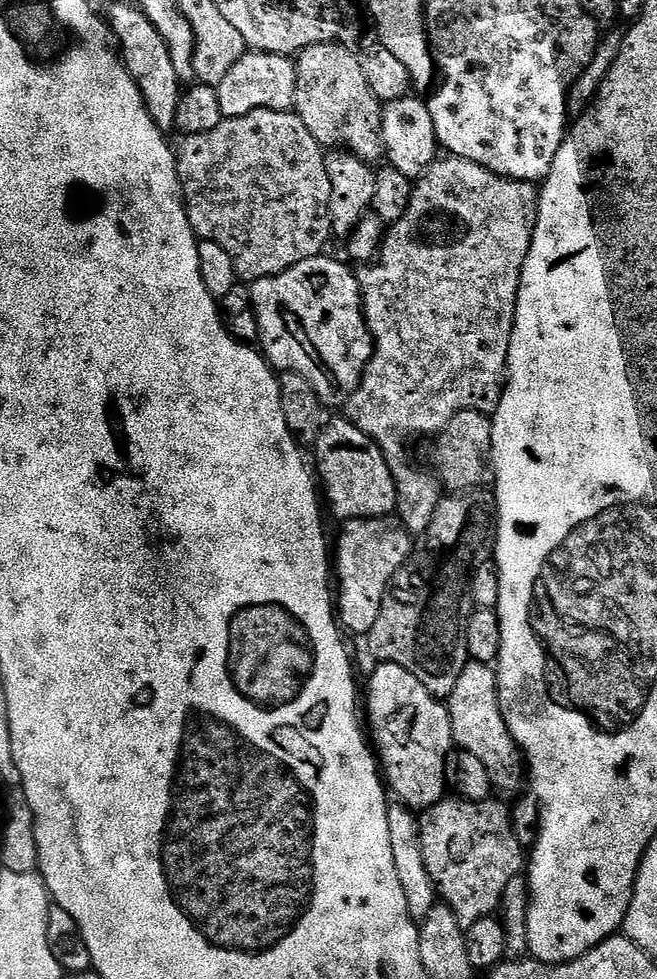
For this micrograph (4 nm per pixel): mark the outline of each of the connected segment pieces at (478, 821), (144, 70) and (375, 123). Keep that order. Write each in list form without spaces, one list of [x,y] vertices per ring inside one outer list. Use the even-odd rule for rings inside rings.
[[[445,798],[432,808],[423,809],[419,822],[426,870],[436,886],[439,899],[447,904],[448,909],[458,918],[461,928],[467,930],[470,926],[474,926],[474,922],[493,915],[501,907],[506,886],[512,878],[521,875],[526,864],[526,849],[518,842],[512,829],[512,813],[509,805],[499,804],[496,798],[486,800]]]
[[[135,3],[114,5],[106,12],[106,23],[118,45],[124,69],[130,74],[130,78],[134,78],[154,126],[158,126],[165,134],[171,133],[176,128],[182,82],[178,78],[178,70],[174,70],[174,62],[170,59],[162,34],[158,34],[154,22],[150,22],[150,18],[146,18],[144,11]]]
[[[342,42],[310,46],[294,60],[296,66],[296,115],[306,122],[306,130],[325,150],[351,152],[360,160],[376,162],[384,156],[380,99],[366,82],[363,59]]]

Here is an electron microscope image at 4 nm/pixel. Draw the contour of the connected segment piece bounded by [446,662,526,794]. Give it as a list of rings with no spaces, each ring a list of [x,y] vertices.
[[[469,662],[462,670],[462,678],[458,678],[458,686],[454,686],[451,696],[447,697],[446,707],[455,747],[459,751],[474,754],[474,758],[482,761],[482,766],[486,766],[492,779],[493,789],[523,793],[526,788],[526,761],[500,709],[497,669],[490,664]]]

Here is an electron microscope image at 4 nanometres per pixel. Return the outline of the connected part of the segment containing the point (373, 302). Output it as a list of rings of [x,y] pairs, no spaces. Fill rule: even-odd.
[[[451,154],[443,158],[437,158],[428,171],[415,181],[410,206],[406,206],[406,214],[398,218],[384,233],[384,243],[380,245],[380,255],[375,261],[361,267],[356,272],[356,281],[360,284],[360,294],[364,305],[364,321],[368,324],[368,333],[372,336],[372,357],[366,366],[364,376],[360,380],[358,390],[348,399],[346,405],[346,419],[366,438],[373,440],[382,450],[386,462],[390,466],[390,474],[396,483],[396,511],[395,515],[404,523],[404,529],[413,534],[422,534],[434,522],[434,512],[438,510],[442,499],[442,485],[439,476],[431,471],[423,472],[412,465],[412,456],[408,453],[408,443],[415,436],[432,436],[443,432],[444,427],[454,418],[454,414],[462,414],[462,410],[474,410],[475,412],[495,412],[504,393],[506,377],[508,375],[508,351],[512,341],[512,327],[516,317],[516,303],[518,302],[518,290],[522,270],[526,262],[526,254],[532,245],[536,219],[538,218],[538,206],[540,194],[535,183],[526,180],[508,180],[505,176],[494,174],[478,162],[470,162],[461,156]]]

